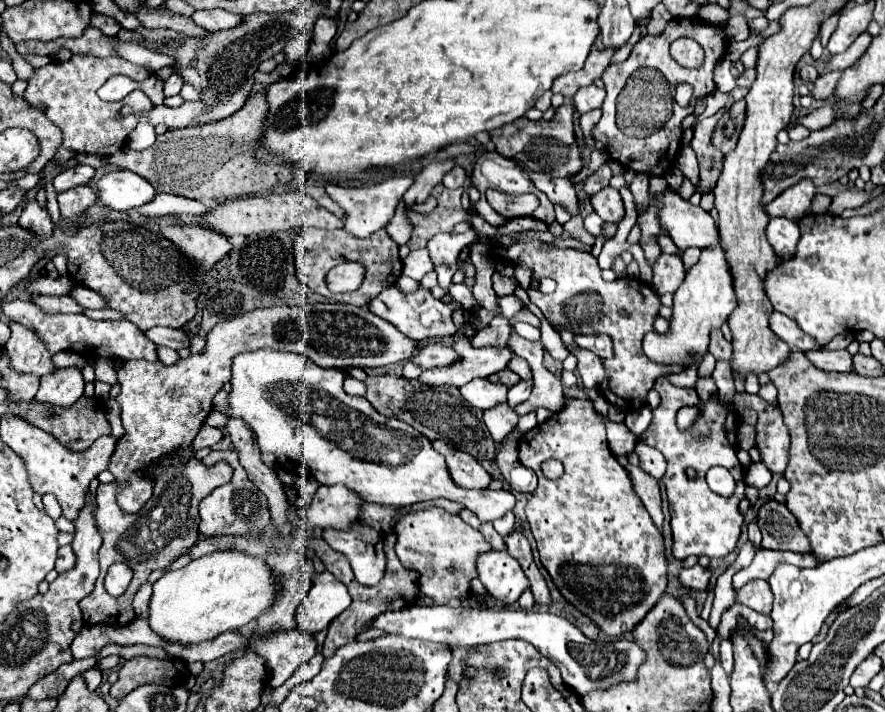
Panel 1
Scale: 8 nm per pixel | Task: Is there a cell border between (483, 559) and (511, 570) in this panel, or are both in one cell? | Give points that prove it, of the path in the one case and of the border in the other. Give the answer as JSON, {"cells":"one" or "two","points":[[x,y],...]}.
{"cells":"one","points":[[508,559]]}

